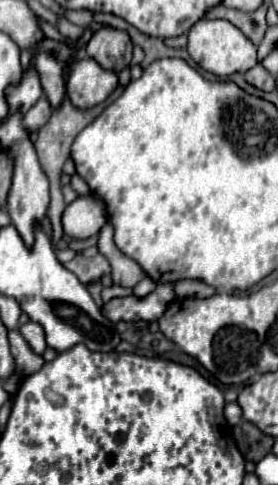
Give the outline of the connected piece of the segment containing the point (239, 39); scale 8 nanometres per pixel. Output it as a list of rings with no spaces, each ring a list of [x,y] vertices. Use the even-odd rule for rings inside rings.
[[[202,18],[200,22],[196,22],[192,26],[192,30],[188,32],[188,52],[200,68],[204,68],[216,76],[230,76],[234,72],[246,72],[258,64],[256,46],[236,26],[232,26],[226,20]]]

